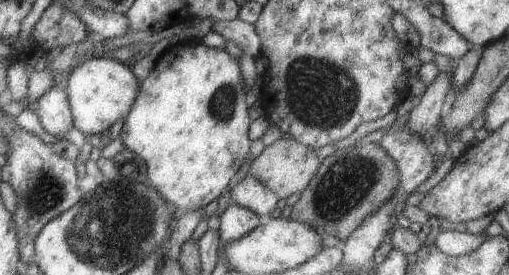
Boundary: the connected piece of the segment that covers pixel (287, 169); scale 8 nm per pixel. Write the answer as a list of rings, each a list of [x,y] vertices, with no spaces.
[[[292,138],[279,139],[265,148],[254,162],[250,164],[249,174],[254,174],[258,182],[268,186],[279,199],[288,199],[293,194],[300,194],[308,187],[314,174],[318,172],[320,158],[310,146],[298,143]]]

